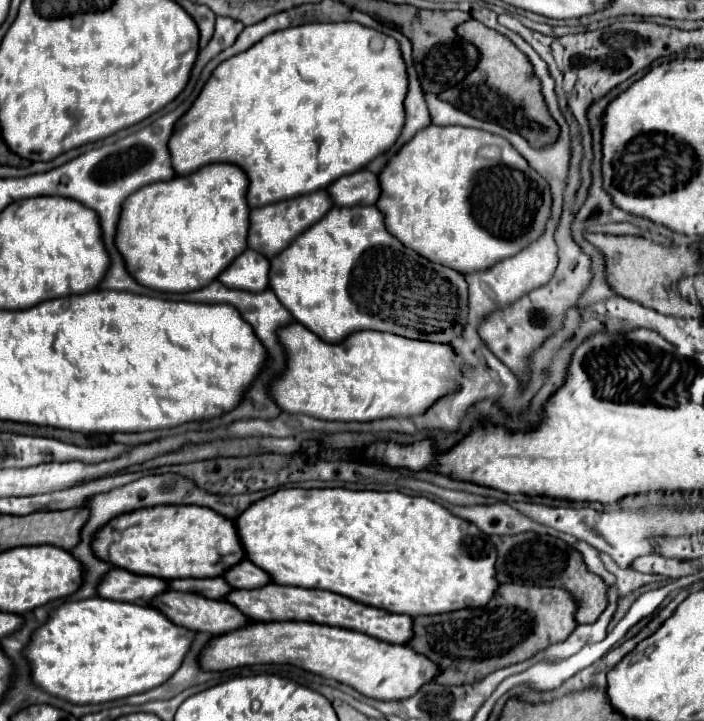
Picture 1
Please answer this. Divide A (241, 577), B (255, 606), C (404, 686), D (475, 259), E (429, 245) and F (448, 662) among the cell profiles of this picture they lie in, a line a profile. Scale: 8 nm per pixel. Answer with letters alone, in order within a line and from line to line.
A
B
C
D E
F

